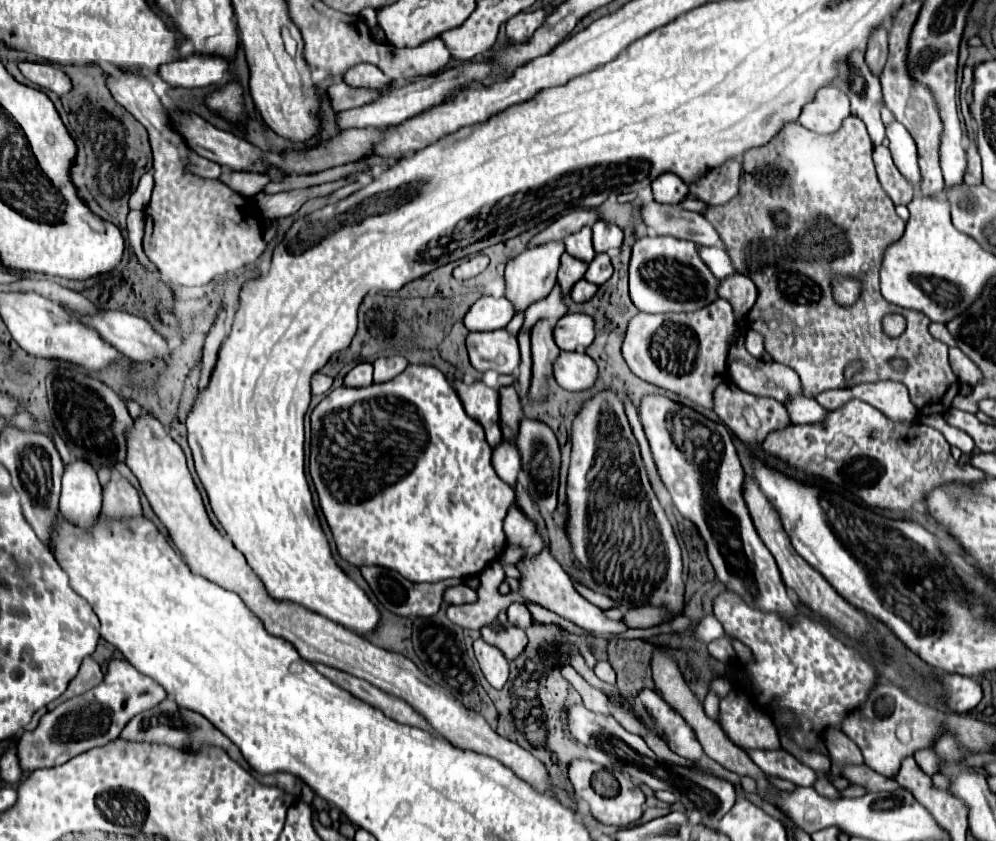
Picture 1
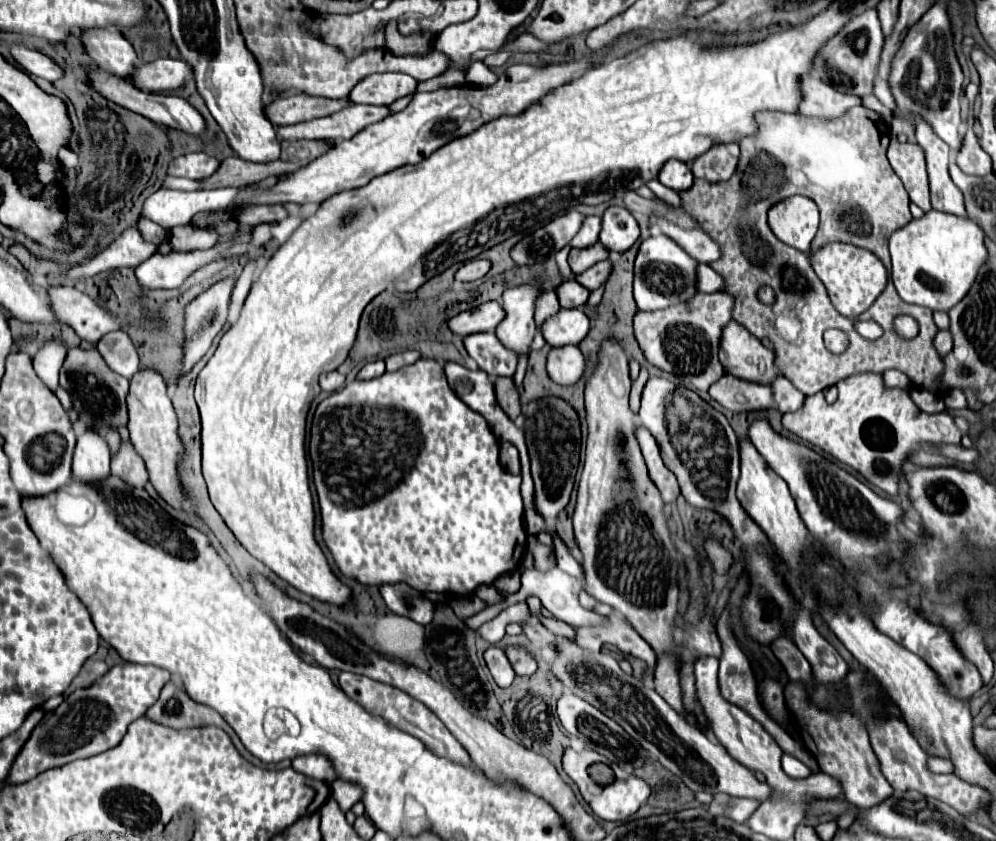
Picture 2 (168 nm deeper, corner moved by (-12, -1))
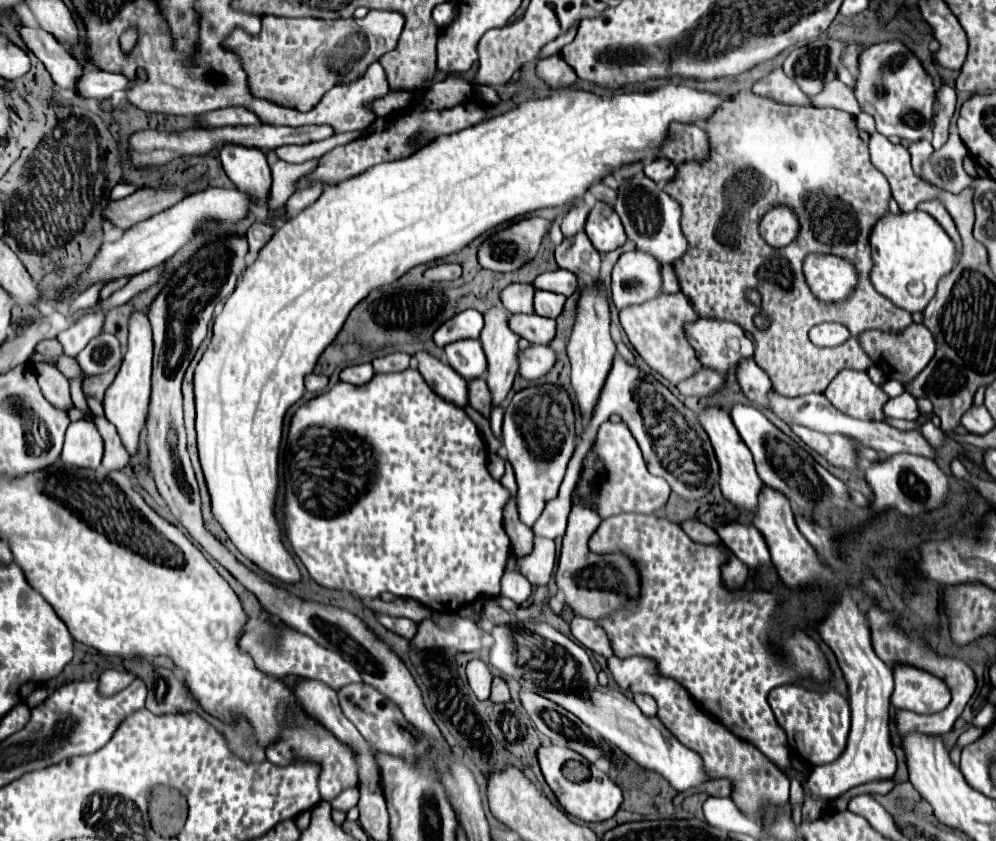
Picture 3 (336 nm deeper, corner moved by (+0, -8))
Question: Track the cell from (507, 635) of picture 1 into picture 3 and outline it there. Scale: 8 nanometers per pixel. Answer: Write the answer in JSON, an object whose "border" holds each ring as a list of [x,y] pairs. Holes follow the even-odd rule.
{"border":[[[494,678],[492,680],[492,692],[490,692],[490,702],[496,702],[496,704],[506,704],[510,700],[510,692],[508,692],[508,686],[502,678]]]}

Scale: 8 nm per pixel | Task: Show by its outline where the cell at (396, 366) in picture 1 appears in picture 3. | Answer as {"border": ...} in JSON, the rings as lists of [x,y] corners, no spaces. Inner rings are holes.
{"border":[[[396,352],[396,354],[386,354],[382,358],[374,358],[372,366],[374,372],[402,372],[408,368],[408,362],[410,362],[408,354]]]}

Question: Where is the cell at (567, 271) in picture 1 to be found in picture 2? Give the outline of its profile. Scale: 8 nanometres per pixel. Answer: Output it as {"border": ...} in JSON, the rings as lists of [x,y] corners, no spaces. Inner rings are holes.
{"border":[[[596,243],[588,249],[572,249],[568,263],[572,267],[572,273],[580,275],[580,273],[584,273],[586,269],[590,269],[592,265],[596,265],[598,261],[604,261],[604,259],[608,259],[608,249],[602,243]]]}

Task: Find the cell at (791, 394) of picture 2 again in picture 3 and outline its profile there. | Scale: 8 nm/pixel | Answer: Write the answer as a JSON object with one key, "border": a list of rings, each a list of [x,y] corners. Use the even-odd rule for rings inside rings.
{"border":[[[750,358],[738,364],[736,380],[742,388],[742,392],[760,408],[768,408],[768,392],[772,390],[772,382],[768,374]]]}

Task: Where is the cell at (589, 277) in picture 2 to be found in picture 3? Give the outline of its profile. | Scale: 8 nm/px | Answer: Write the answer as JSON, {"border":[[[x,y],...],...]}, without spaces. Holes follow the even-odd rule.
{"border":[[[554,270],[554,272],[544,272],[540,274],[534,284],[532,284],[536,290],[552,290],[552,292],[558,292],[558,294],[564,294],[564,296],[570,296],[578,290],[578,282],[576,282],[576,276],[568,270]]]}

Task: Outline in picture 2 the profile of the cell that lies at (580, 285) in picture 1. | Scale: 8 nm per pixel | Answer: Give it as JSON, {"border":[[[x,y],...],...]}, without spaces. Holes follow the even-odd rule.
{"border":[[[566,281],[566,283],[558,285],[556,293],[558,293],[558,301],[560,301],[560,305],[564,309],[582,307],[588,301],[588,297],[590,297],[590,289],[586,289],[578,281]]]}

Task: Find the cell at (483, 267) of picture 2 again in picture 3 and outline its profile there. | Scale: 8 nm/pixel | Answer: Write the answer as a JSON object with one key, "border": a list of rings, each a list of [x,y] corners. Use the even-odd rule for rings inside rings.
{"border":[[[438,264],[438,266],[432,266],[424,272],[424,276],[428,280],[454,280],[458,276],[462,276],[462,268],[458,264]]]}

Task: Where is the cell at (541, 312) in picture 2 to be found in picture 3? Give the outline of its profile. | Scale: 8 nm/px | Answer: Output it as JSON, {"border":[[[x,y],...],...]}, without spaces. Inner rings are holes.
{"border":[[[510,284],[500,292],[500,300],[506,310],[510,312],[520,312],[520,314],[532,314],[534,298],[534,288],[532,284]]]}

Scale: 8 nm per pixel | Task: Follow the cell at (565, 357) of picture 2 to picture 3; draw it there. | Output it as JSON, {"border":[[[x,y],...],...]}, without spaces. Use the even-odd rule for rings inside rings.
{"border":[[[530,344],[526,350],[518,352],[518,372],[526,380],[536,380],[544,376],[556,362],[556,354],[550,346]]]}

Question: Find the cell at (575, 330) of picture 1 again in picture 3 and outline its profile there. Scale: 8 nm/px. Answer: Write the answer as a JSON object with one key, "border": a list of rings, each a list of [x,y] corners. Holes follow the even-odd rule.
{"border":[[[510,314],[508,324],[512,332],[526,338],[530,344],[548,344],[556,334],[556,322],[536,314]]]}

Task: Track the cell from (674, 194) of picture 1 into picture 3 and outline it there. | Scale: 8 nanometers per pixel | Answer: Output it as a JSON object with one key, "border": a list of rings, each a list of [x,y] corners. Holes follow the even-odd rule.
{"border":[[[658,158],[658,160],[652,160],[650,164],[644,166],[644,174],[650,176],[652,180],[656,180],[658,184],[664,184],[674,178],[676,166],[668,158]]]}

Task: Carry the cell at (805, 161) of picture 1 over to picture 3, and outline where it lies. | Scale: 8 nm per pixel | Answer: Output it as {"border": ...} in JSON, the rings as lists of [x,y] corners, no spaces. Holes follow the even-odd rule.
{"border":[[[742,90],[738,92],[734,98],[726,100],[726,104],[722,104],[722,108],[718,108],[718,112],[714,112],[714,116],[710,116],[710,120],[704,120],[704,130],[708,134],[708,142],[710,142],[710,154],[706,160],[702,162],[684,162],[684,164],[678,164],[678,172],[676,172],[676,178],[666,182],[664,184],[664,192],[670,194],[672,198],[676,198],[680,204],[682,204],[682,232],[688,240],[688,250],[686,250],[686,256],[682,256],[682,260],[676,260],[672,264],[676,276],[678,276],[678,282],[680,282],[680,290],[684,292],[684,296],[690,300],[694,312],[698,316],[704,316],[704,318],[720,318],[720,320],[730,320],[734,324],[738,324],[742,330],[750,332],[754,336],[754,362],[770,376],[772,380],[772,388],[776,392],[780,392],[782,396],[804,396],[804,394],[824,394],[824,390],[828,388],[828,384],[834,380],[834,376],[846,368],[852,368],[852,370],[868,370],[872,366],[872,360],[864,354],[864,350],[860,348],[858,344],[858,334],[862,334],[864,330],[868,328],[876,328],[876,330],[892,330],[892,332],[898,332],[900,328],[906,328],[912,324],[912,318],[910,318],[910,312],[894,306],[890,300],[886,300],[884,296],[880,296],[874,286],[870,284],[868,280],[868,274],[870,274],[870,244],[868,244],[868,236],[870,236],[870,230],[872,226],[876,224],[876,220],[880,216],[884,216],[888,212],[888,198],[890,198],[890,188],[888,188],[888,180],[884,178],[884,174],[872,164],[870,160],[870,153],[868,148],[868,142],[862,140],[868,136],[867,133],[856,130],[856,124],[854,124],[854,118],[848,114],[848,112],[842,112],[842,110],[834,110],[834,108],[806,108],[806,106],[786,106],[786,104],[778,104],[770,98],[762,98],[762,96],[756,96],[748,90]],[[778,206],[786,206],[790,208],[796,216],[798,216],[798,222],[800,222],[800,232],[798,236],[790,242],[790,246],[786,248],[772,248],[770,244],[766,244],[764,238],[758,238],[758,222],[762,220],[762,216],[772,210],[772,208],[778,208]],[[810,252],[826,252],[826,254],[834,254],[834,256],[842,256],[844,260],[850,260],[854,264],[854,268],[858,268],[858,288],[854,288],[854,296],[850,296],[850,300],[842,300],[842,304],[834,304],[834,308],[826,308],[828,304],[818,304],[818,300],[814,300],[814,294],[810,292],[810,288],[806,288],[806,278],[802,276],[802,260],[810,254]],[[748,288],[754,288],[760,292],[762,296],[762,308],[764,312],[770,314],[772,318],[772,324],[768,330],[758,330],[754,326],[754,316],[758,314],[758,308],[744,296],[744,290]],[[820,322],[838,322],[838,324],[844,324],[848,330],[850,330],[850,338],[840,344],[840,346],[834,346],[834,348],[820,348],[820,346],[814,346],[808,338],[808,332],[814,324],[820,324]]]}

